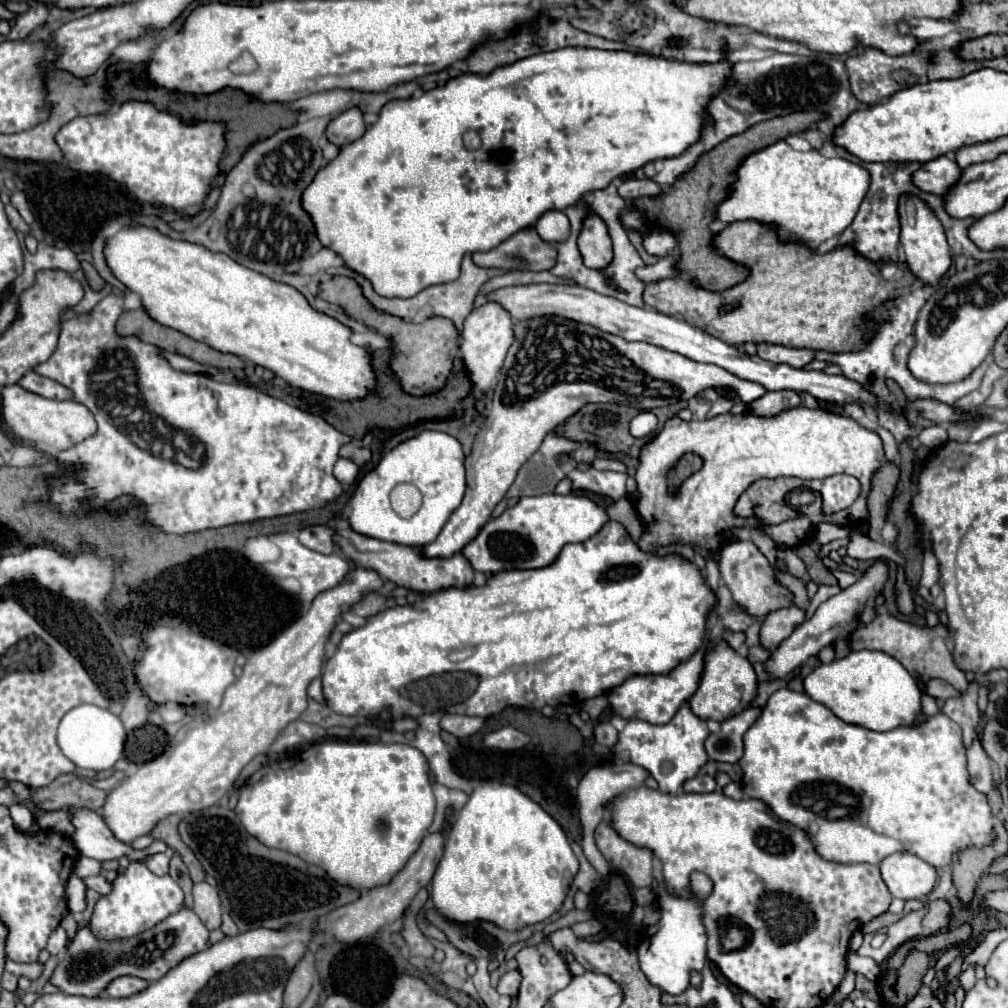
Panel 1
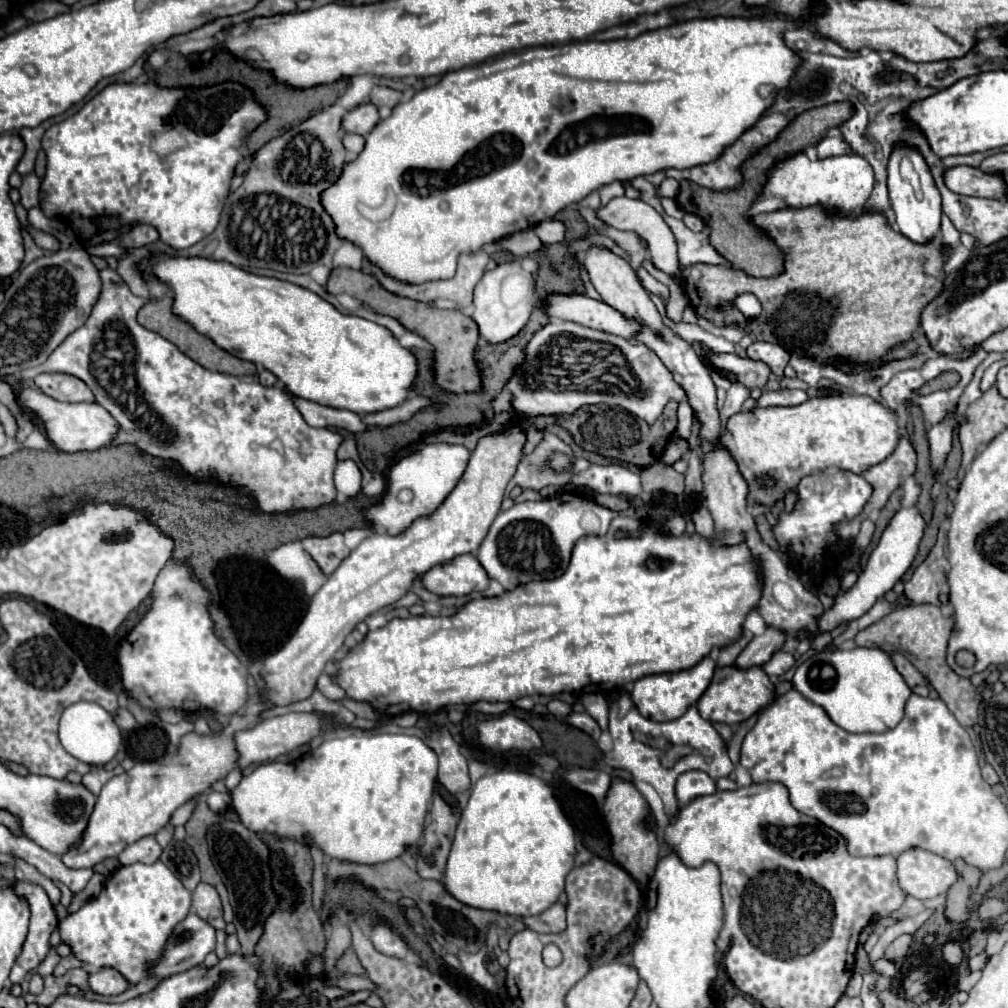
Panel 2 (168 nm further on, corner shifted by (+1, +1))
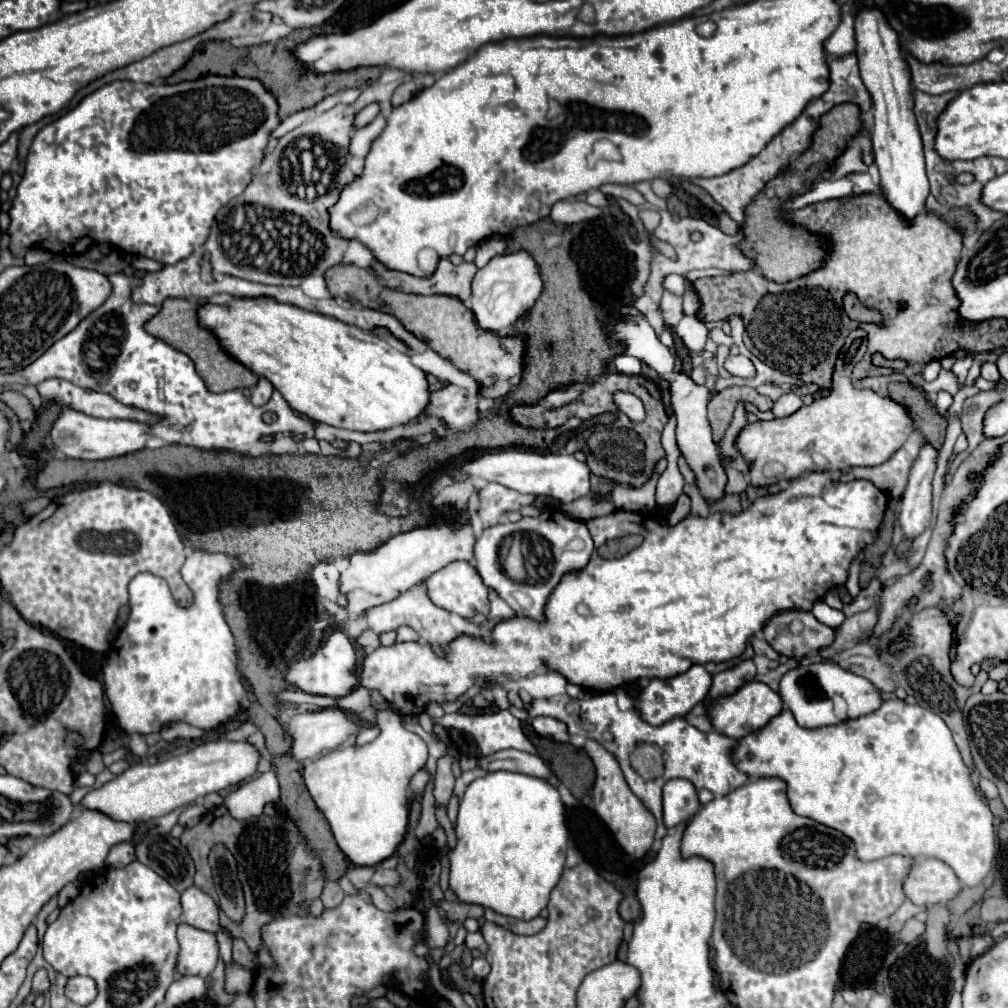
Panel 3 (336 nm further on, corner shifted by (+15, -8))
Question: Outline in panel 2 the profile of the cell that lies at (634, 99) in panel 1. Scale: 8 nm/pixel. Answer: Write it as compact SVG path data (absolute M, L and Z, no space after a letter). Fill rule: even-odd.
M772 16L768 20L698 18L698 20L688 20L666 28L658 28L652 32L644 32L634 40L610 40L610 42L592 40L592 42L552 46L552 48L530 48L522 54L498 58L492 64L480 64L480 66L448 72L436 86L424 88L416 92L408 102L396 104L392 114L374 126L374 130L366 136L364 150L358 154L358 158L348 162L340 178L320 194L320 204L334 220L336 236L356 244L364 252L368 262L378 266L386 276L404 284L424 284L430 280L452 278L456 274L456 260L462 252L476 252L488 242L496 242L514 232L532 228L538 222L552 218L556 212L570 206L572 202L580 202L600 186L606 186L614 180L628 182L636 176L654 174L666 168L692 168L716 160L718 152L722 152L726 144L732 144L770 106L770 100L774 100L774 92L778 92L778 88L786 88L786 80L790 80L794 68L798 66L798 56L786 46L782 34L786 28L794 28L794 26L802 26L802 22L786 20L780 16ZM760 86L768 86L768 98L760 96L758 92Z

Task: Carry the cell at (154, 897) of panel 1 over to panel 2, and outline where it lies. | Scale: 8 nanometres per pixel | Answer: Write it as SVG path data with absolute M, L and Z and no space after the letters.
M160 860L150 866L130 864L118 868L104 882L100 896L66 916L58 930L78 960L92 968L116 968L130 984L136 984L146 976L146 968L158 960L174 924L186 918L190 904L192 894Z

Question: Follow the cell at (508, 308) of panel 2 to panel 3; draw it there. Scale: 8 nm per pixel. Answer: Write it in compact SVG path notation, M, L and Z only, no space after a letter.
M520 249L516 253L508 255L496 255L488 261L486 267L478 269L474 281L472 281L472 299L470 299L470 309L476 315L476 321L482 329L488 331L502 331L516 323L518 317L522 317L534 301L542 293L542 277L540 277L540 267L534 261L534 257L526 251Z

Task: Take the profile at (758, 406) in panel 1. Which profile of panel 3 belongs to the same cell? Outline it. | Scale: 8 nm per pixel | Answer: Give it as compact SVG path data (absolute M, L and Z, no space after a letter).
M784 393L772 407L772 413L776 417L788 417L792 413L796 413L802 407L802 399L796 393Z

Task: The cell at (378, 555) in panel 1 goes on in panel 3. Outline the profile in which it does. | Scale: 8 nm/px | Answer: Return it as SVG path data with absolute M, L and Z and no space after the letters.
M454 561L426 579L432 601L464 619L474 615L488 615L490 599L488 587L468 561Z

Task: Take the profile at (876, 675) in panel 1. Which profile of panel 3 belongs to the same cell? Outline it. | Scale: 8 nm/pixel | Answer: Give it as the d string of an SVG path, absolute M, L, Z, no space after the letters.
M830 661L814 663L808 667L796 667L788 671L780 681L780 697L784 701L784 707L790 709L794 719L806 729L856 719L876 711L882 705L880 691L870 681L864 681L864 677L848 673Z

